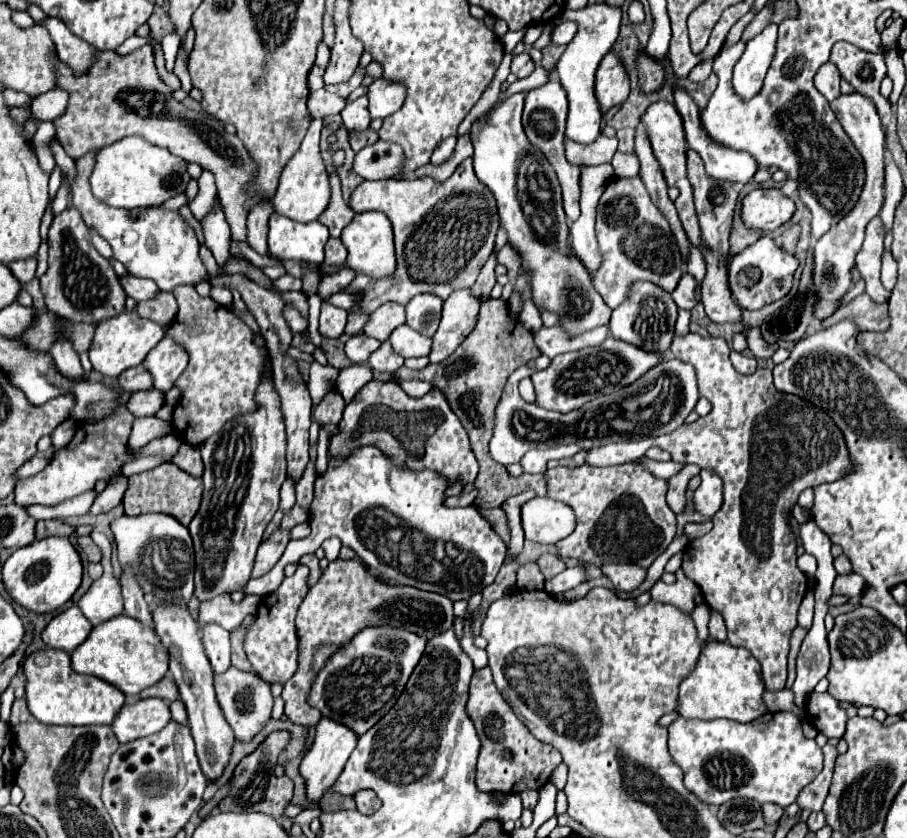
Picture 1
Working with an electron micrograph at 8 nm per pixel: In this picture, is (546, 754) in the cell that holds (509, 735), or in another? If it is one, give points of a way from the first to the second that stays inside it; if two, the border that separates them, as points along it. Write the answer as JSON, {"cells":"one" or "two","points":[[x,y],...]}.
{"cells":"one","points":[[530,741]]}

